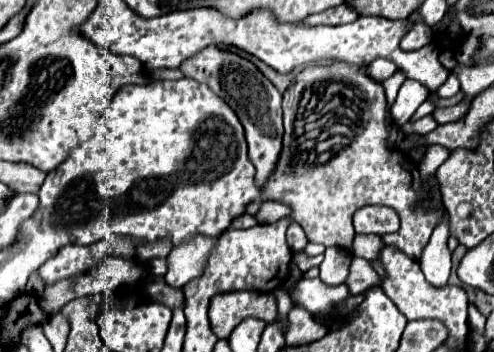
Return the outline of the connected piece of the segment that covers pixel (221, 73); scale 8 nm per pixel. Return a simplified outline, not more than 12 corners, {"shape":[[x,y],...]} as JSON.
{"shape":[[206,47],[182,73],[246,129],[256,185],[282,149],[282,95],[244,57]]}

